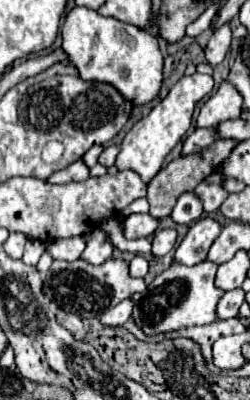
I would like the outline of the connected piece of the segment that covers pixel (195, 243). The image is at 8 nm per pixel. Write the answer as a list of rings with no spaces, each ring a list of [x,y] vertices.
[[[200,217],[184,235],[176,249],[176,261],[182,265],[196,265],[206,259],[210,245],[220,233],[220,223],[214,217]]]

